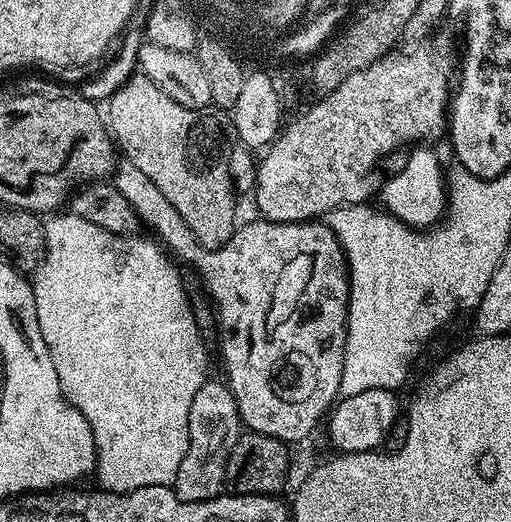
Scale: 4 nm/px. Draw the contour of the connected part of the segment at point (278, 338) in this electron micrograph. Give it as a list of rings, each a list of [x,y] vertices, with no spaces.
[[[127,161],[121,162],[114,171],[114,186],[122,193],[122,197],[126,197],[126,201],[134,209],[134,213],[138,218],[140,218],[141,224],[145,228],[152,227],[153,233],[151,232],[151,234],[177,260],[180,258],[182,262],[189,263],[196,270],[196,275],[200,278],[201,285],[208,290],[208,295],[212,298],[210,303],[214,308],[214,323],[217,328],[220,326],[220,355],[224,358],[224,371],[228,374],[226,382],[228,388],[232,390],[232,396],[236,398],[236,408],[240,414],[241,424],[248,431],[257,431],[259,435],[281,439],[283,443],[289,445],[295,445],[301,439],[309,438],[313,434],[312,430],[319,423],[321,426],[322,420],[331,412],[340,395],[344,346],[346,345],[347,337],[348,265],[344,262],[344,250],[340,248],[338,237],[329,229],[327,222],[271,223],[269,219],[260,217],[257,218],[257,223],[248,223],[245,227],[244,224],[237,226],[236,232],[232,234],[230,241],[226,241],[226,245],[222,245],[216,251],[211,251],[196,240],[194,233],[190,233],[190,229],[180,213],[170,205],[169,201],[166,201],[166,196],[162,194],[158,186],[154,185],[154,181],[150,181],[150,177],[146,177],[146,173],[142,173],[142,169],[138,169],[138,165]]]

